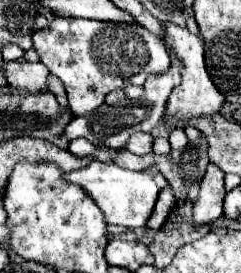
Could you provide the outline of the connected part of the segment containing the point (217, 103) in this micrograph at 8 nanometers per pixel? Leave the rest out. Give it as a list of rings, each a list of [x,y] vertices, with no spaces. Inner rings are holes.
[[[163,23],[163,31],[165,31],[167,49],[185,63],[183,81],[171,91],[165,115],[173,117],[173,119],[187,121],[187,119],[193,119],[193,117],[213,117],[213,115],[221,113],[223,107],[225,107],[225,97],[215,89],[215,85],[213,85],[213,81],[207,73],[203,39],[197,37],[197,35],[191,35],[185,27],[179,27],[179,25],[173,25],[173,23]]]

